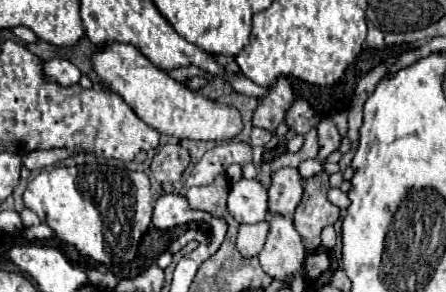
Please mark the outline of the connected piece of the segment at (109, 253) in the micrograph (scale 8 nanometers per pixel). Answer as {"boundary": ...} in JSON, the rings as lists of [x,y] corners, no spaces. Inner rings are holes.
{"boundary":[[[97,163],[41,171],[25,187],[23,203],[35,211],[61,241],[75,245],[79,253],[105,267],[115,267],[135,257],[153,213],[149,177],[145,173]]]}

